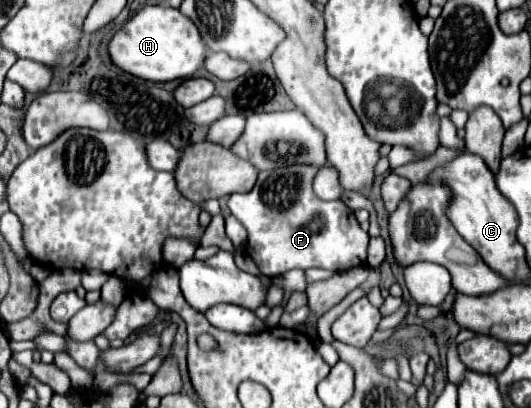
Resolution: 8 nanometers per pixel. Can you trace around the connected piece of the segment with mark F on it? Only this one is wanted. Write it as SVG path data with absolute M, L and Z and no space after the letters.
M291 165L275 171L261 171L255 187L249 193L234 193L227 201L231 215L247 229L246 253L255 261L259 271L267 277L279 277L291 269L319 267L327 271L349 271L367 263L367 233L361 231L353 211L341 201L321 201L313 195L311 179L317 169L307 165Z

